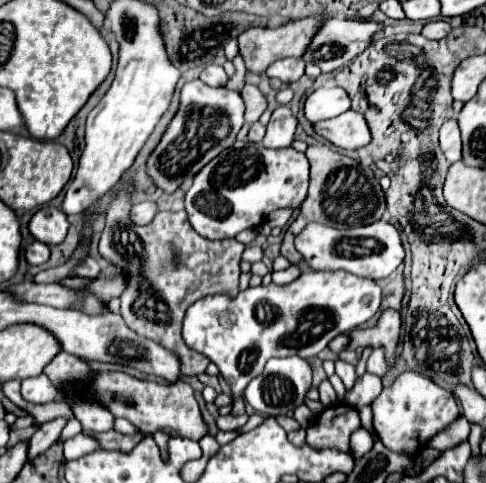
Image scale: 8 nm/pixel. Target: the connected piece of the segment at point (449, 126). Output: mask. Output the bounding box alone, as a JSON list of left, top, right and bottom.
[439,120,461,164]

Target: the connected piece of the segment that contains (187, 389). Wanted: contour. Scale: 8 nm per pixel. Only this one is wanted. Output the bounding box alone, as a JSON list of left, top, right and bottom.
[97,372,207,440]

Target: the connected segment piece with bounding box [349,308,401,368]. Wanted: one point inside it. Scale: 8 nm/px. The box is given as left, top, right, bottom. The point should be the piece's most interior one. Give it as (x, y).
(385, 334)

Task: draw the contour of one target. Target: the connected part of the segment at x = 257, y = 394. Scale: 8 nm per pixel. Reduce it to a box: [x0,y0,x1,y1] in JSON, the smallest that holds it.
[245,356,311,418]

